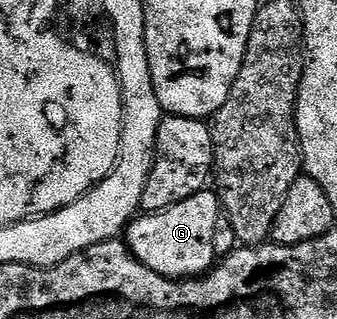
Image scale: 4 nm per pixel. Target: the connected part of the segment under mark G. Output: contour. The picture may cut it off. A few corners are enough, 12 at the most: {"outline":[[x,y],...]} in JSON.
{"outline":[[216,192],[134,217],[129,252],[164,277],[215,264]]}

